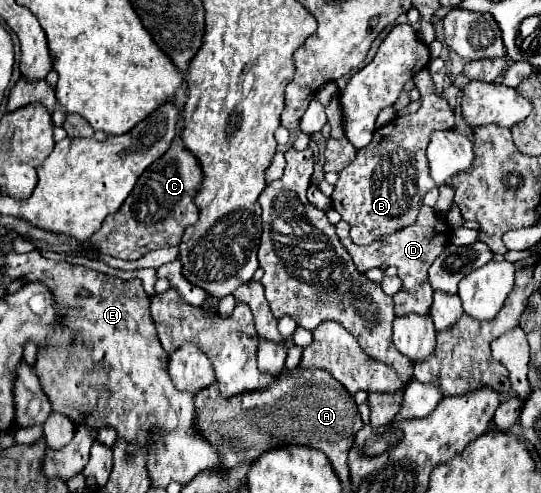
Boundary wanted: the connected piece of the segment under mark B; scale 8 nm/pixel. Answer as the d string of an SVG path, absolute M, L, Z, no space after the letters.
M429 69L419 71L413 81L423 97L419 111L397 117L389 125L377 129L373 141L357 151L355 161L339 173L339 181L333 187L333 209L351 225L351 239L357 245L369 245L383 235L411 225L423 207L425 193L435 187L435 181L429 175L425 147L431 131L453 129L455 113L449 101L437 93Z

